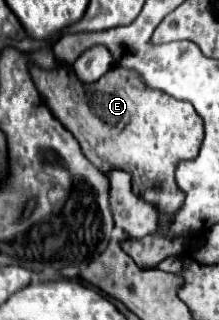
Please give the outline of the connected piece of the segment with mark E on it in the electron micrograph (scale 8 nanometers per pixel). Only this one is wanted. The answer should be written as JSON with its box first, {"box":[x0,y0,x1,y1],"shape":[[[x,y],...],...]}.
{"box":[31,63,203,223],"shape":[[[31,63],[31,77],[53,115],[75,135],[87,159],[101,171],[123,169],[131,175],[135,195],[155,203],[167,223],[181,203],[183,193],[175,185],[175,165],[181,159],[195,159],[203,143],[203,119],[187,101],[153,91],[131,71],[109,69],[103,79],[95,83],[79,83],[73,67],[57,63],[55,69],[45,71]]]}

